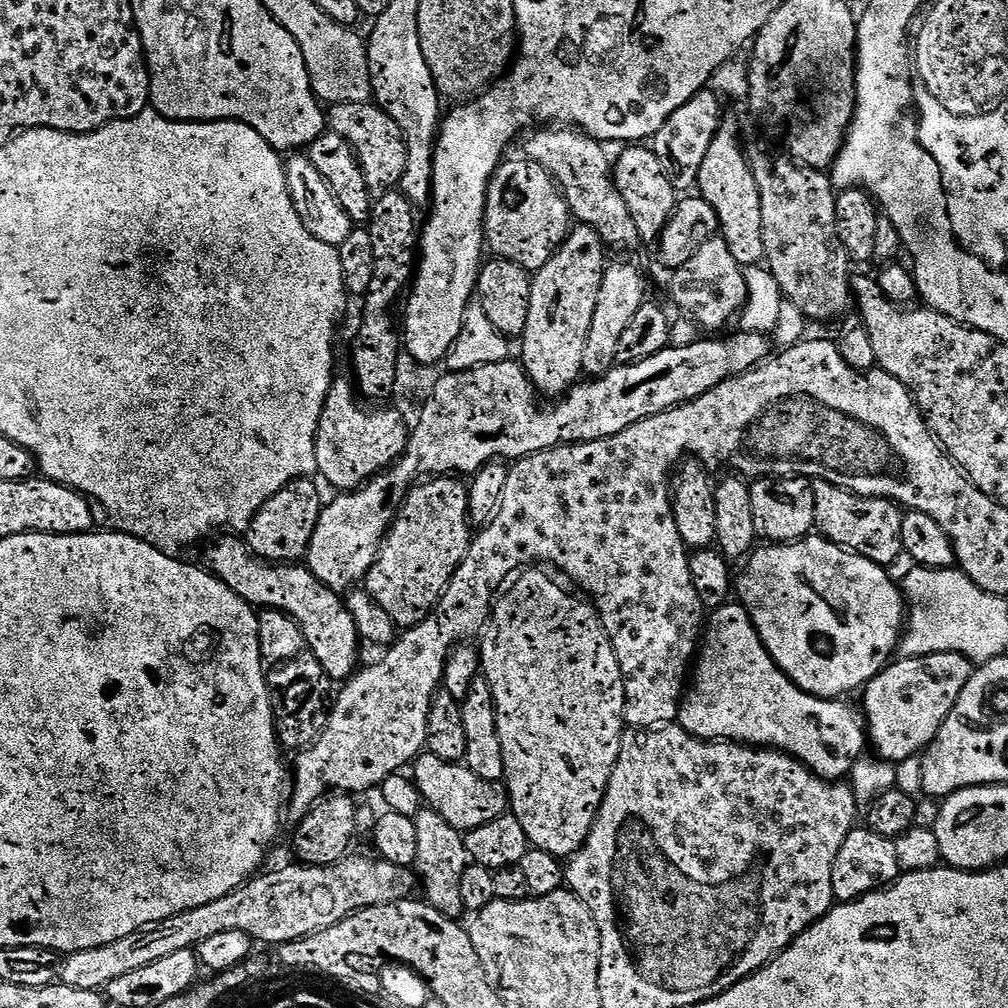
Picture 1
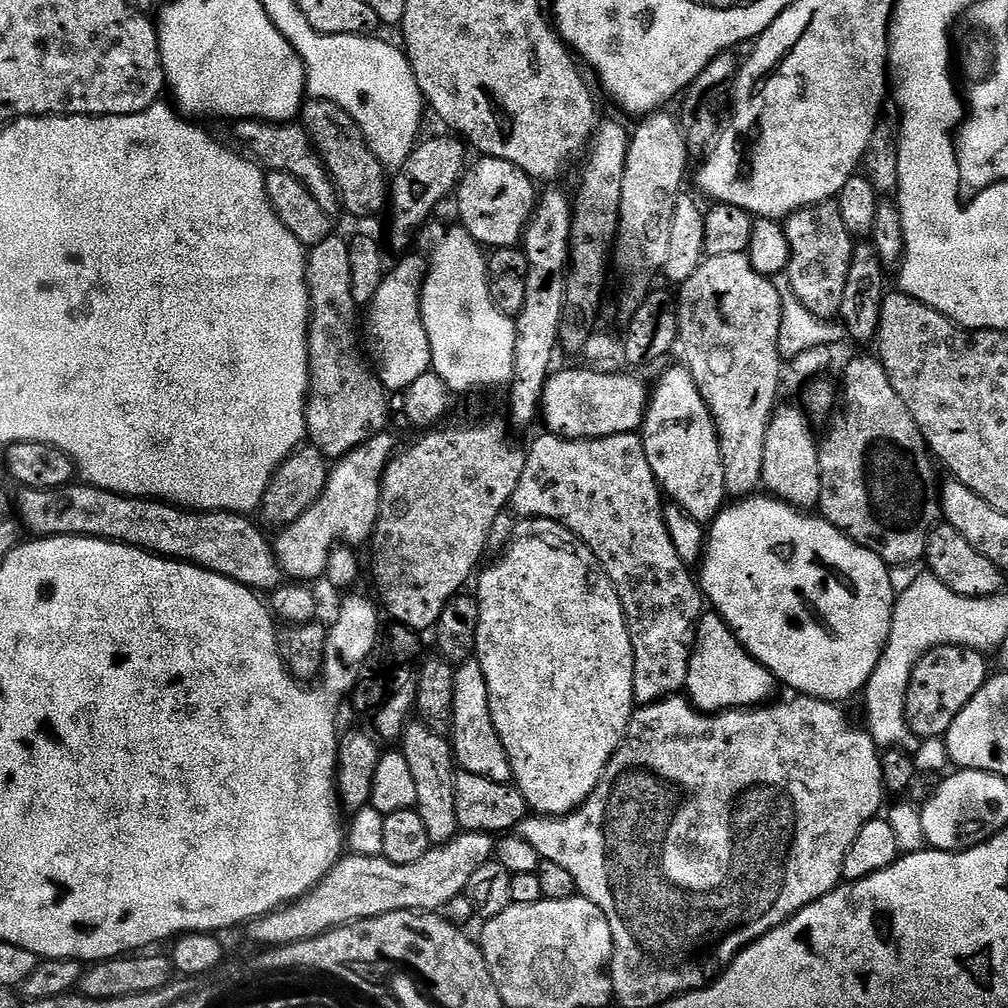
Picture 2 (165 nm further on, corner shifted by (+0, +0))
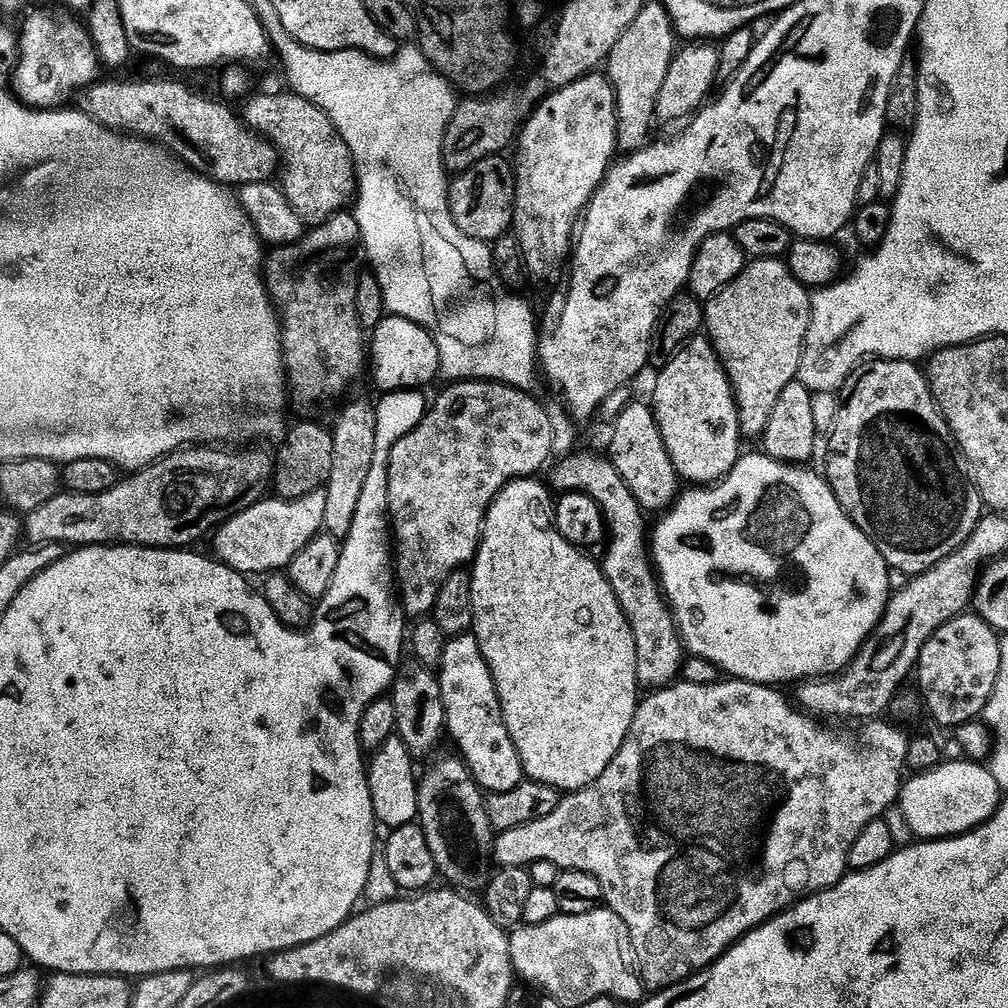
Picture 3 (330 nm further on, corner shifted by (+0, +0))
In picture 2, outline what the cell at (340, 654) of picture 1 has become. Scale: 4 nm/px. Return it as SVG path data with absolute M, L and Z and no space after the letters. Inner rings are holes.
M73 482L67 488L47 488L46 490L38 490L37 488L26 488L19 493L21 496L14 500L14 508L20 511L19 523L32 531L31 535L36 538L47 538L50 536L93 536L95 540L112 540L115 544L128 544L132 548L142 548L145 552L151 552L153 556L163 556L165 560L178 560L186 564L195 564L198 568L205 568L208 572L213 572L219 576L224 576L228 580L233 580L236 584L241 584L244 588L251 590L261 590L260 588L268 588L267 590L275 590L281 587L282 573L280 565L276 562L276 553L270 540L267 540L254 525L251 524L249 517L244 514L235 512L193 512L185 511L183 508L177 508L167 502L157 502L151 498L125 498L119 496L116 492L107 492L101 488L93 488L91 484L83 482Z

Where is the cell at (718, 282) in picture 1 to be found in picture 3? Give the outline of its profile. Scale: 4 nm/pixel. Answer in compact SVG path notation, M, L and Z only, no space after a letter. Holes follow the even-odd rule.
M753 259L741 276L734 278L715 298L704 304L703 331L707 339L711 340L724 373L732 383L732 393L736 395L738 405L741 437L763 437L766 422L770 422L770 414L774 414L774 406L782 390L786 390L786 386L790 386L799 377L811 317L812 292L802 282L798 282L798 278L794 278L783 259Z

